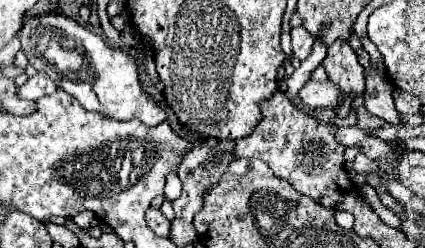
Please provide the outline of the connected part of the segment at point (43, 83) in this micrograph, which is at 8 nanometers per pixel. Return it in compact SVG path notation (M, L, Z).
M38 71L34 77L30 77L24 85L18 87L16 91L16 97L18 99L30 99L30 101L36 101L44 95L48 95L48 87L50 87L50 79L44 71Z

